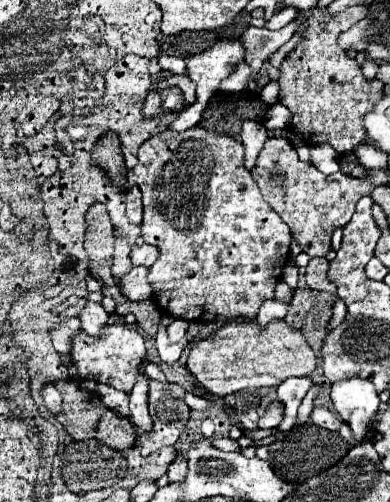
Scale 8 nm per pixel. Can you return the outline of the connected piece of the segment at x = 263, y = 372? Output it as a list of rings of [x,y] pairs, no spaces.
[[[282,319],[272,321],[266,329],[260,329],[254,321],[230,321],[192,345],[186,367],[208,393],[224,397],[242,389],[276,387],[288,377],[306,377],[316,369],[316,355],[308,347],[304,335],[296,329],[290,329]]]

